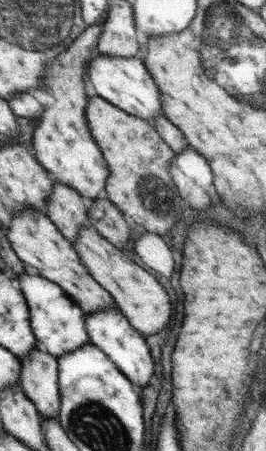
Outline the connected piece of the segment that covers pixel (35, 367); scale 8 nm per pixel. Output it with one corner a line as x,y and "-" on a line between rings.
43,348
34,349
28,357
21,360
22,376
19,379
19,385
28,399
34,403
40,415
44,418
57,419
60,410
60,394
58,381
58,363
57,358
50,356

